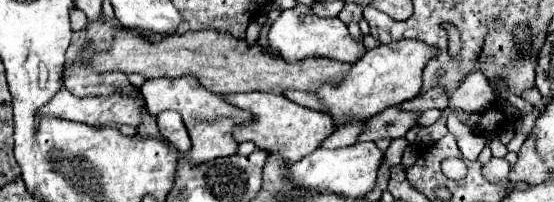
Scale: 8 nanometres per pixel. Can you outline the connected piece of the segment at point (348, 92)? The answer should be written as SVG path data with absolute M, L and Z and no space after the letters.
M398 40L392 44L378 46L368 50L364 58L360 58L350 74L338 84L324 84L314 94L328 106L328 114L334 118L338 126L352 120L368 120L388 106L398 106L406 100L416 98L422 92L422 70L432 58L438 58L440 50L430 44L422 44L420 40Z

